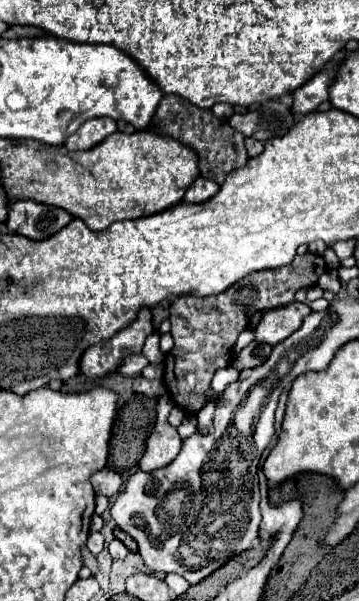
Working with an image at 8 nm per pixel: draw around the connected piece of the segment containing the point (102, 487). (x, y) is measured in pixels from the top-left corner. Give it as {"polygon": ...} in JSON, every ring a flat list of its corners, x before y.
{"polygon":[[102,468,98,470,92,478,90,478,96,494,104,494,104,496,114,496,120,492,122,488,122,476,112,470,112,468]]}

